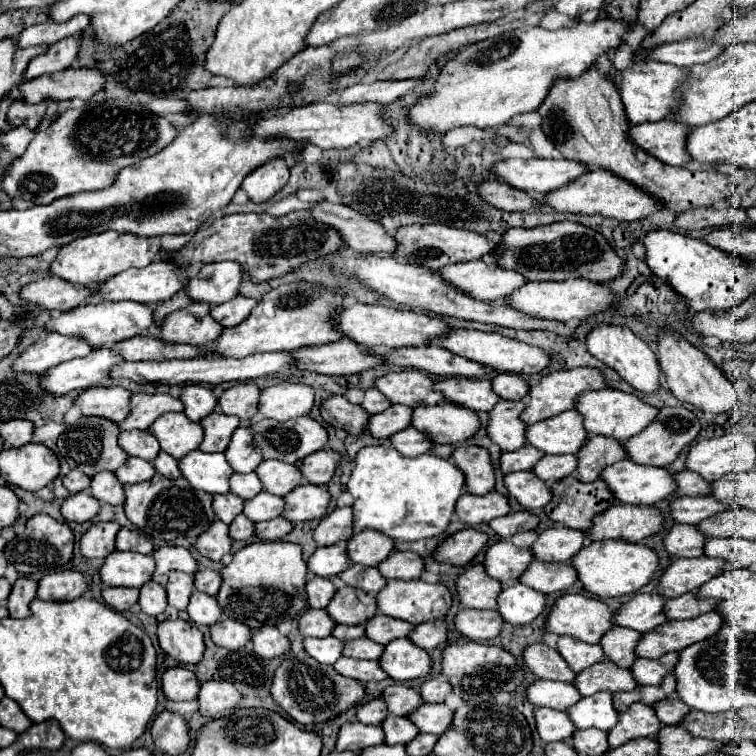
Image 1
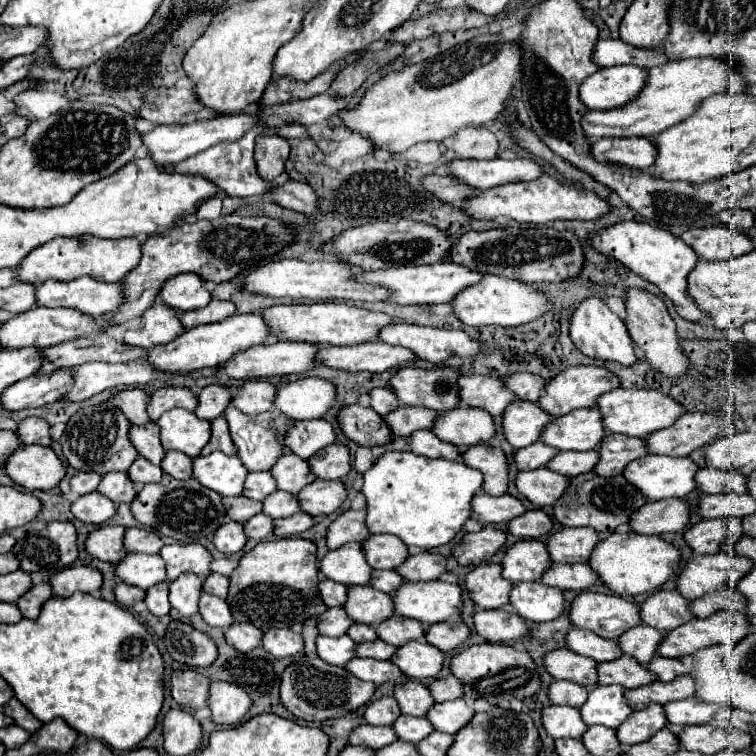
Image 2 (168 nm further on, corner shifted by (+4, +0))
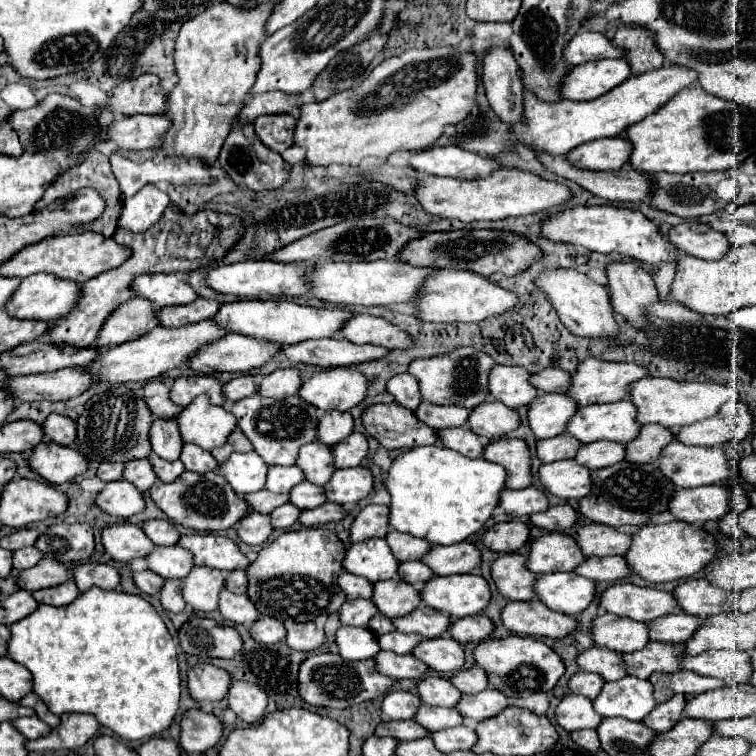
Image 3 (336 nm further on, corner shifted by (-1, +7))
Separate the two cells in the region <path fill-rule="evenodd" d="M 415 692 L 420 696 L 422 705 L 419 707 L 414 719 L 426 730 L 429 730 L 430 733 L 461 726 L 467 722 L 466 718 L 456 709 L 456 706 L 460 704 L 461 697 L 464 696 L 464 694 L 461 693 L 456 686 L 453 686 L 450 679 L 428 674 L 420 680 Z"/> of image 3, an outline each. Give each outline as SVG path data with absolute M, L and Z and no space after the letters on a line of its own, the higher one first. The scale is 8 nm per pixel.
M429 674L420 680L415 692L420 696L421 703L448 708L456 708L464 696L456 686L453 686L450 679Z
M424 703L419 707L414 719L430 733L461 726L467 722L456 708L429 706Z

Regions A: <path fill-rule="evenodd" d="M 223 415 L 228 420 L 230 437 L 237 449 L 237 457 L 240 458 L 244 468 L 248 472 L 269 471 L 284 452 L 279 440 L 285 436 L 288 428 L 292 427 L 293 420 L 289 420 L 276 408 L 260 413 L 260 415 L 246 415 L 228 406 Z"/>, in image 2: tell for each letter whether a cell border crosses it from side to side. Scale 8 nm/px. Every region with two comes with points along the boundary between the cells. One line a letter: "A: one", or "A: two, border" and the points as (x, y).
A: one

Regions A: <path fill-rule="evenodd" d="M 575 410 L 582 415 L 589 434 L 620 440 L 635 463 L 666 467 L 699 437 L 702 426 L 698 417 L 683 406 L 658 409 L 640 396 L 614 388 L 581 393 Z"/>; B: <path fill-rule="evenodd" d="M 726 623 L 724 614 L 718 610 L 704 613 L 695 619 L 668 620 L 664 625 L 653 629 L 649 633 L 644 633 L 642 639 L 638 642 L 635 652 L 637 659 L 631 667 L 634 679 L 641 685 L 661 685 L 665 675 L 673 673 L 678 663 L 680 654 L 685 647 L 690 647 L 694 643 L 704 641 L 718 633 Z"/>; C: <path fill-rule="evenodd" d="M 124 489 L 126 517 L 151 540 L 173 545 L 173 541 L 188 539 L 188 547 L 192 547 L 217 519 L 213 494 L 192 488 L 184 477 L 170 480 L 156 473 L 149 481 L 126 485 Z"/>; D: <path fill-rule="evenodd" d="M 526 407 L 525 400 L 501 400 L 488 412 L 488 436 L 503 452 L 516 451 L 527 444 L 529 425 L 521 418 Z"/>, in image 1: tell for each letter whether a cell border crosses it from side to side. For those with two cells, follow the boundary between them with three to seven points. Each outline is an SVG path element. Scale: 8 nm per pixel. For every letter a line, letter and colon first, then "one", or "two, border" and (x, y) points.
A: two, border (660, 409), (649, 424), (628, 438), (625, 443)
B: two, border (678, 652), (667, 652), (655, 659), (637, 658)
C: one
D: one

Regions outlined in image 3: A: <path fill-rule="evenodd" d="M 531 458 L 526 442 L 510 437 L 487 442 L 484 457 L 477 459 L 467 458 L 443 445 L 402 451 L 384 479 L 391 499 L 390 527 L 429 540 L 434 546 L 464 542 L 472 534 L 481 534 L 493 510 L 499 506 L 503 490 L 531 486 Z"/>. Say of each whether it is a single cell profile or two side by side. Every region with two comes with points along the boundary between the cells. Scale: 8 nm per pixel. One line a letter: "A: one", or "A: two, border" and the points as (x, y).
A: two, border (483, 457), (498, 463), (506, 471), (506, 488)

